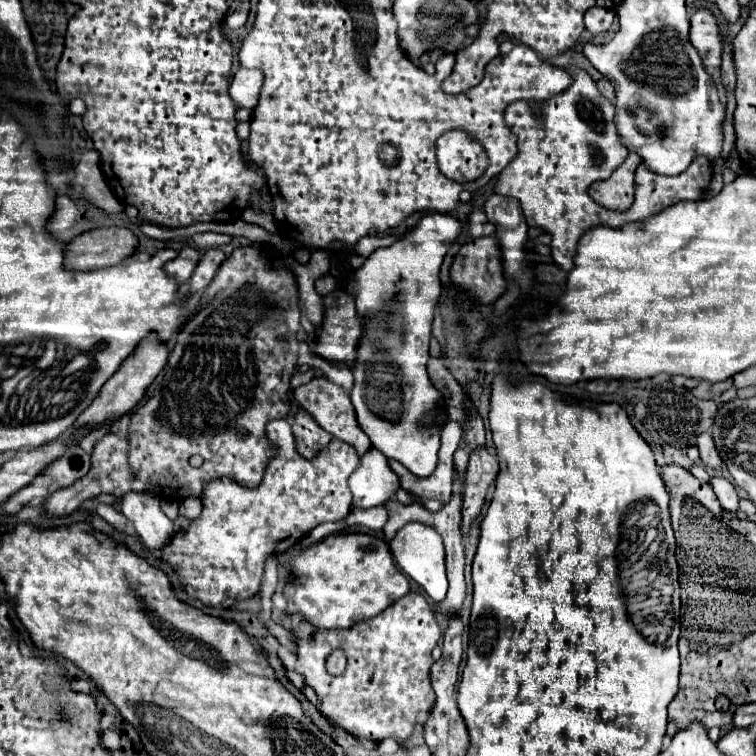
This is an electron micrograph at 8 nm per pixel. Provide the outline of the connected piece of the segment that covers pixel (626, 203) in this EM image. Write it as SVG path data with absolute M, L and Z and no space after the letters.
M629 152L627 160L605 182L597 182L589 188L595 202L609 210L627 210L635 198L635 170L641 164L641 156Z

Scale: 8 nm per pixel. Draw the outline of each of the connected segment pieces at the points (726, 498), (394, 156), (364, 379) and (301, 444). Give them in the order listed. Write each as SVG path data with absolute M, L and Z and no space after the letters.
M713 476L709 480L709 484L713 486L713 490L715 490L717 500L721 502L721 506L725 510L729 510L729 512L735 512L737 510L737 502L739 502L739 496L737 496L735 486L727 478L723 478L723 476Z
M385 144L385 146L379 150L379 158L381 158L383 164L393 166L393 164L399 160L399 150L397 150L393 144Z
M427 214L425 218L421 218L419 226L413 232L409 232L389 248L377 248L355 272L359 282L355 304L359 314L365 316L365 332L353 368L355 386L351 390L351 402L355 406L357 422L379 452L383 452L387 458L399 460L417 478L427 478L435 472L437 452L441 446L441 430L447 424L445 418L437 420L437 416L433 416L439 412L437 408L443 406L443 396L431 384L425 366L429 360L433 310L441 294L439 270L449 244L453 244L459 234L461 222L457 218L449 214Z
M303 408L295 414L293 420L293 436L295 436L295 444L297 444L297 452L305 458L313 458L317 456L317 452L321 448L325 448L331 440L329 432L325 432L315 420L313 416L309 416L309 412L305 412Z

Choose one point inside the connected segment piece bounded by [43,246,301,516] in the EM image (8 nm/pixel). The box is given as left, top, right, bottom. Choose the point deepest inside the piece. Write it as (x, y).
(223, 382)

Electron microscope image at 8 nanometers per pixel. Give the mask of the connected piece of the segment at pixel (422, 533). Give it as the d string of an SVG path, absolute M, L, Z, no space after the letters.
M409 522L405 524L389 542L389 548L401 566L401 570L413 578L433 602L443 602L447 594L447 576L445 576L445 552L443 552L443 540L439 532L433 526L421 524L421 522Z

